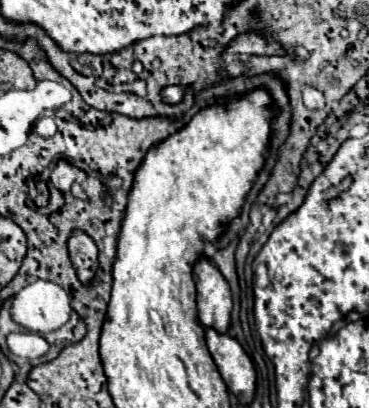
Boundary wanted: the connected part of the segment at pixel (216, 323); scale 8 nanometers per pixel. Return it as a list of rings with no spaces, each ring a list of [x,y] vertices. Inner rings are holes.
[[[200,258],[194,270],[194,282],[198,292],[198,318],[204,328],[214,328],[218,334],[226,334],[230,326],[232,294],[224,276],[208,258]]]

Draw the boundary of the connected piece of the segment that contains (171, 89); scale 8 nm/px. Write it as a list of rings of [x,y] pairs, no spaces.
[[[168,86],[168,88],[162,90],[162,98],[164,98],[164,102],[168,102],[168,104],[180,102],[182,96],[184,96],[184,88],[182,88],[182,86]]]

